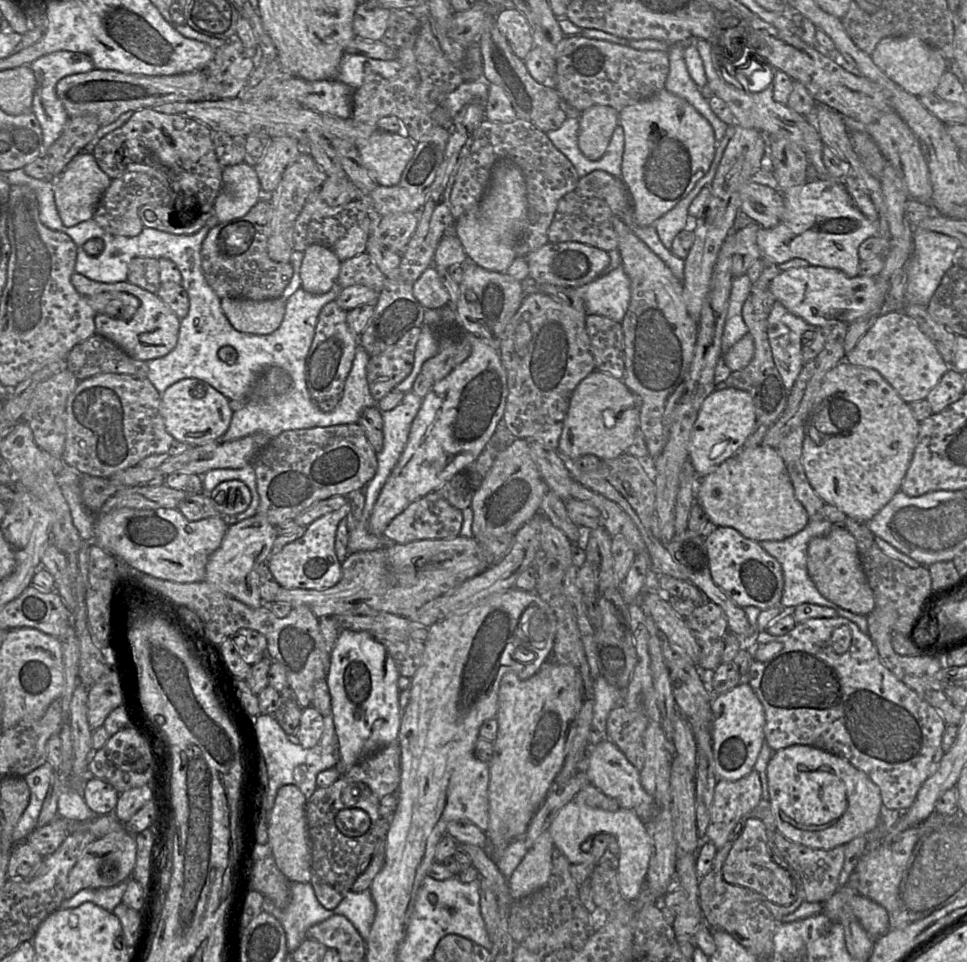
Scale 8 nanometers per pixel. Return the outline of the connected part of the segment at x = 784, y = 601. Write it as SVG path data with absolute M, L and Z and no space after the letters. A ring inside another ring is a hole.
M826 519L819 521L810 521L808 525L796 533L795 535L788 537L781 541L762 541L759 542L761 547L771 556L773 556L781 565L784 579L784 589L781 598L781 605L785 607L796 607L802 603L817 604L826 606L835 610L839 616L846 618L856 624L859 629L868 634L868 624L866 616L854 614L848 610L845 610L835 603L826 599L816 588L814 582L811 580L807 570L807 551L808 545L815 537L823 536L834 528L834 524Z

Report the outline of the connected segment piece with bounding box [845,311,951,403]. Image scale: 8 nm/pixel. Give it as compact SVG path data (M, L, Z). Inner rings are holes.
M904 311L881 313L846 355L845 361L878 371L906 403L926 400L930 391L951 368L933 342Z

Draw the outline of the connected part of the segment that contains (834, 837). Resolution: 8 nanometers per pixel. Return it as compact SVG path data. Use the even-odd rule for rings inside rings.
M797 744L776 750L767 766L767 778L776 830L793 842L815 849L832 849L869 834L881 821L884 806L879 787L846 759L820 748Z

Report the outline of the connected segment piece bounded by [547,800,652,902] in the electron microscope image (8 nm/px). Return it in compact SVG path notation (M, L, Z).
M574 800L564 806L552 821L547 833L551 836L555 849L562 852L571 864L584 864L592 872L594 866L599 862L608 848L608 836L613 835L619 845L618 855L610 852L608 858L614 866L617 866L617 883L622 897L629 902L633 902L644 888L650 857L651 839L646 824L631 810L619 808L616 811L607 811L591 808L577 804Z

